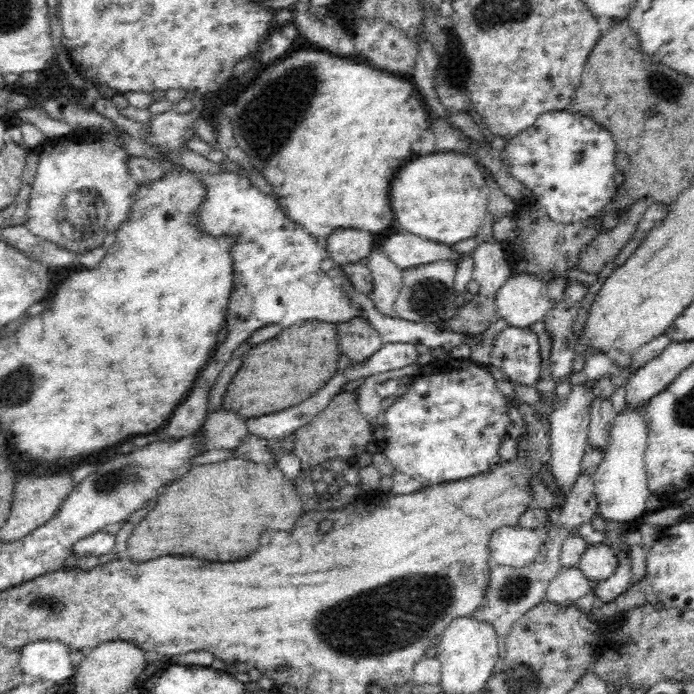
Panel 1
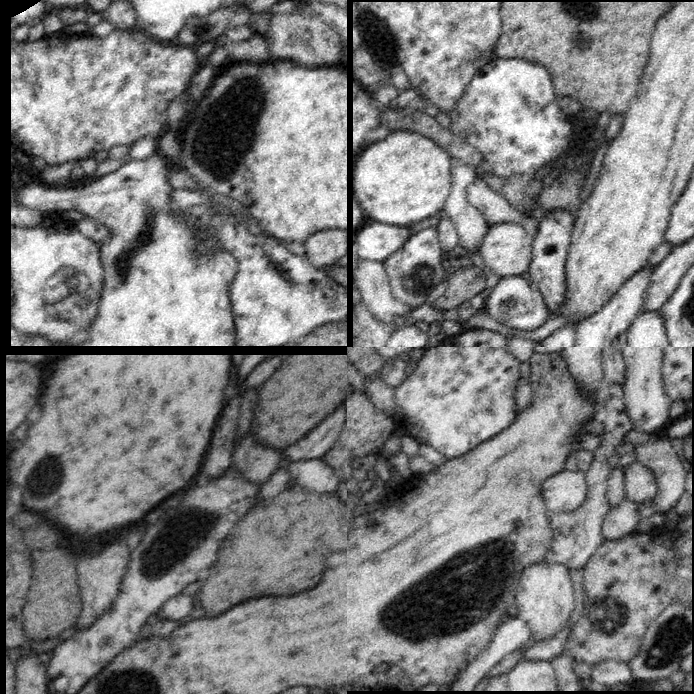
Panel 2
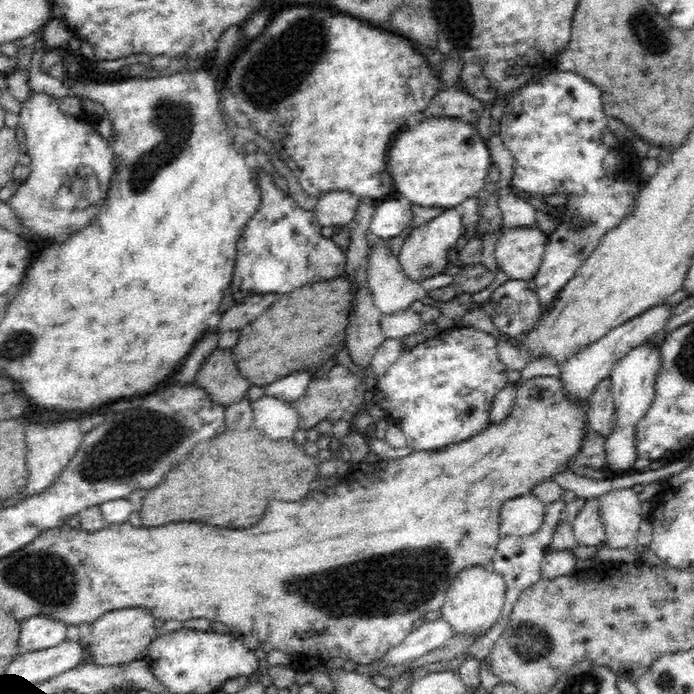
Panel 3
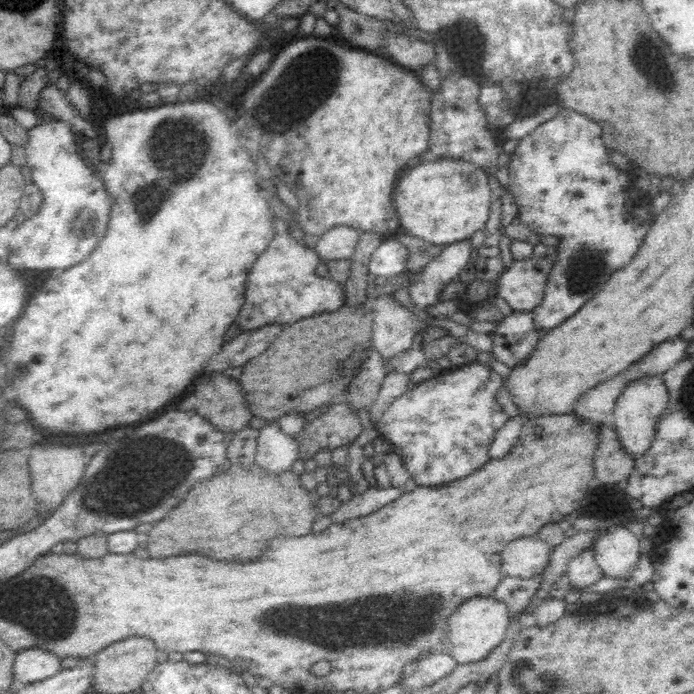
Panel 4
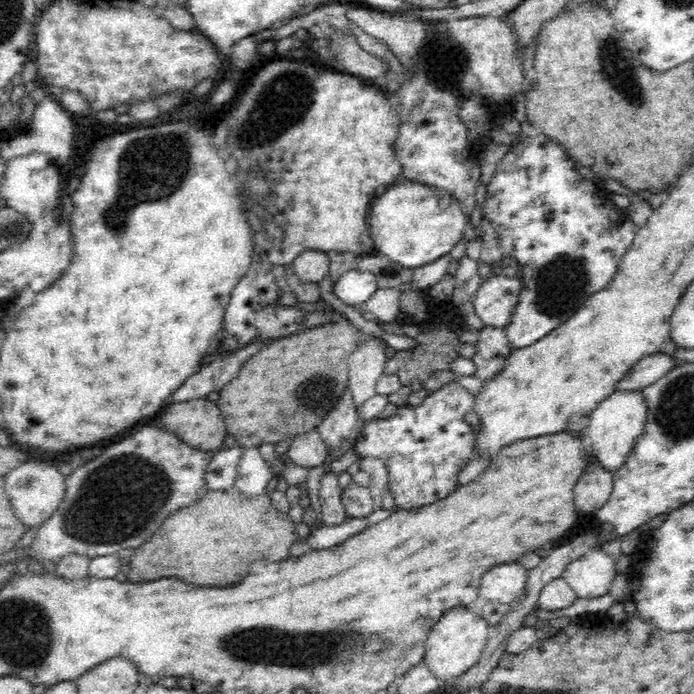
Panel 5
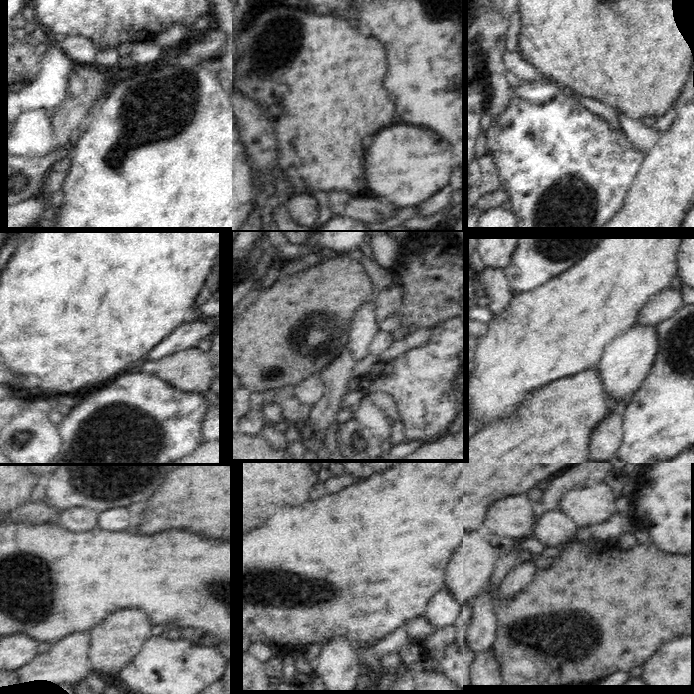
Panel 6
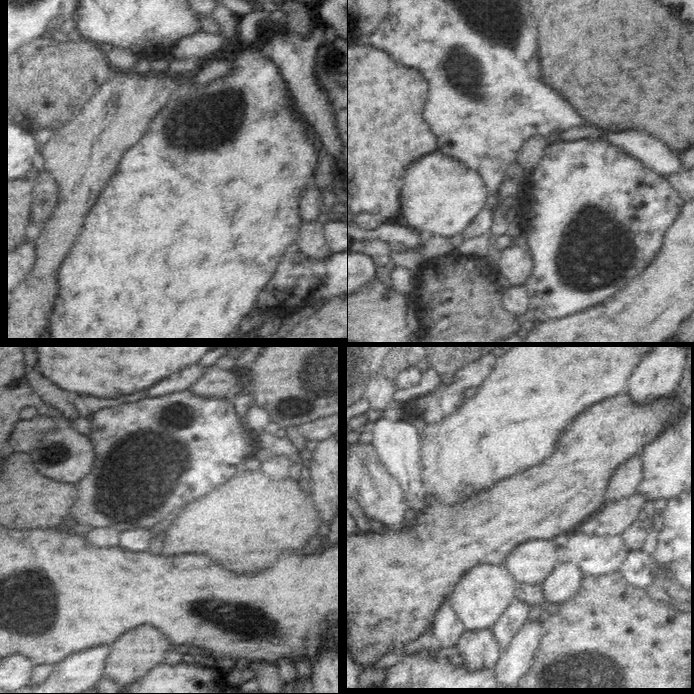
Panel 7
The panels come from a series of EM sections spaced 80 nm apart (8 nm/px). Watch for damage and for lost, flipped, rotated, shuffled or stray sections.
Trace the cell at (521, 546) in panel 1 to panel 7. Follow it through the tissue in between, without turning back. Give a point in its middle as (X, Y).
(531, 563)

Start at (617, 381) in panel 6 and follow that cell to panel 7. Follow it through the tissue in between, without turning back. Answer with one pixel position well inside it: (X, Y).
(658, 375)

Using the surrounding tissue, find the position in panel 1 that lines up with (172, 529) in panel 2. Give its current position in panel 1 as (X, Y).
(125, 465)

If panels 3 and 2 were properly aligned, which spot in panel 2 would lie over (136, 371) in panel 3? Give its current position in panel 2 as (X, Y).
(167, 466)

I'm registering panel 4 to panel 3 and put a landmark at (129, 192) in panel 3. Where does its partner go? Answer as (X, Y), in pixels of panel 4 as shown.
(133, 224)

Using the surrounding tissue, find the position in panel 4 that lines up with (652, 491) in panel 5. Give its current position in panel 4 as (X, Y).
(677, 471)

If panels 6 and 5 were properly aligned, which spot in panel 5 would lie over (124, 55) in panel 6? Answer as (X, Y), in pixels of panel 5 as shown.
(125, 109)

